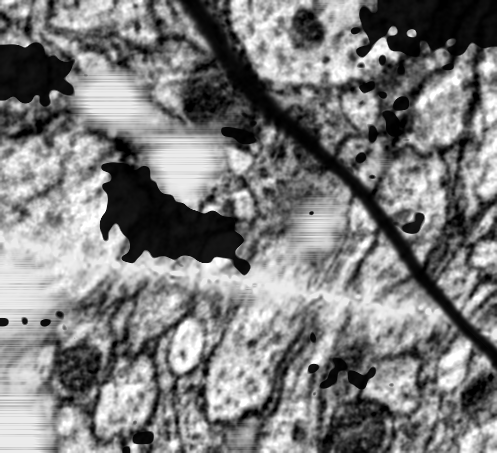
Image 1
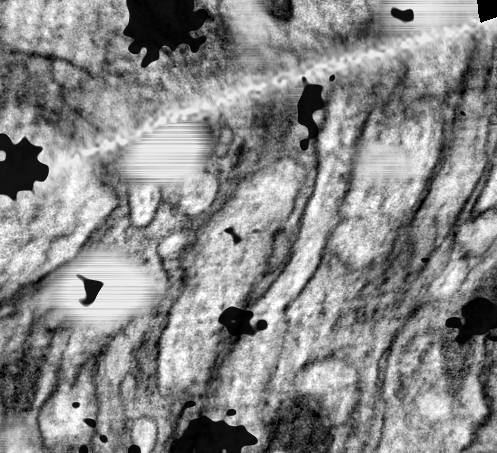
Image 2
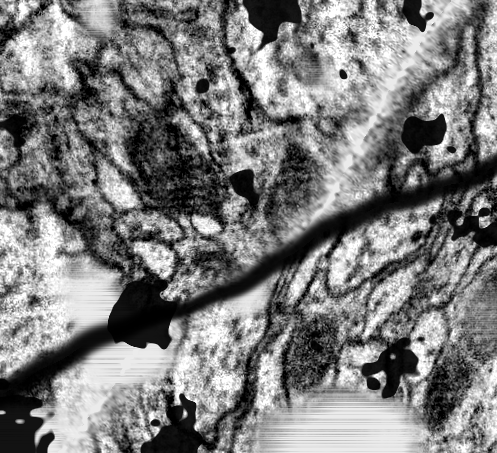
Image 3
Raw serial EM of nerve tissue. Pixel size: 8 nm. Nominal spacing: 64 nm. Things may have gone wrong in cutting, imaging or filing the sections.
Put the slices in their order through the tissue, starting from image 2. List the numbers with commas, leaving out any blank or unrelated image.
2, 1, 3

